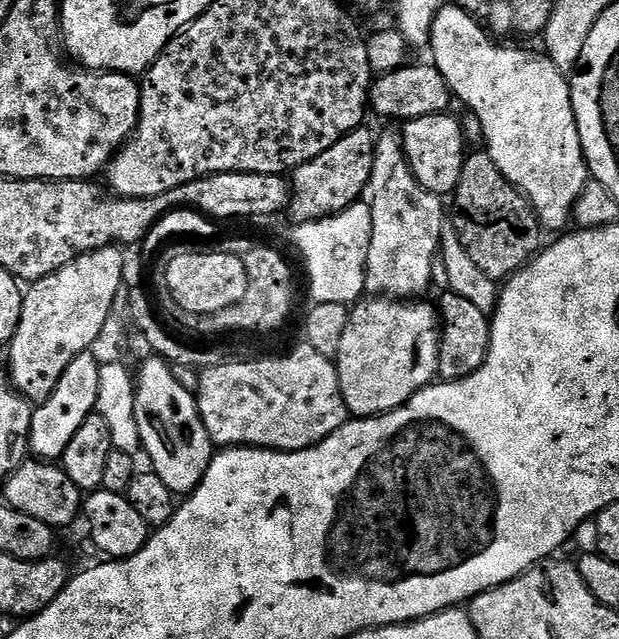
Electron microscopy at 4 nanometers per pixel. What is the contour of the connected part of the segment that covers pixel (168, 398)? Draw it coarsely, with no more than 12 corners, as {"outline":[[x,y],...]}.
{"outline":[[172,364],[137,367],[135,420],[155,439],[154,470],[195,490],[213,444]]}

